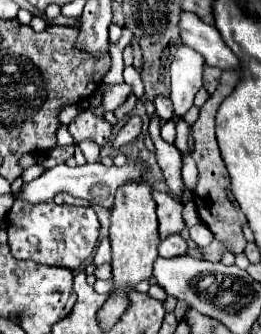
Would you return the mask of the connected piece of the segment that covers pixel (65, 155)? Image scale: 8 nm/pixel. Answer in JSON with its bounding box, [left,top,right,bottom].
[46,145,75,169]

